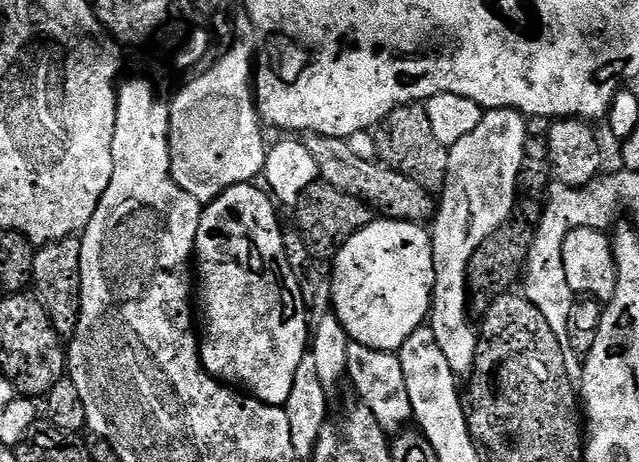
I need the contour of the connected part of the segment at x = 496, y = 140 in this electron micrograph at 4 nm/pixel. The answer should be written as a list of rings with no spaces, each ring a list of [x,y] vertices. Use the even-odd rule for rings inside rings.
[[[492,108],[484,111],[473,134],[465,134],[461,142],[449,149],[445,186],[429,228],[435,271],[429,327],[433,330],[433,338],[437,338],[437,346],[441,346],[445,358],[449,358],[449,366],[459,378],[466,377],[474,369],[479,345],[479,332],[476,325],[475,328],[471,325],[469,315],[469,262],[473,254],[477,254],[477,246],[481,246],[493,230],[512,219],[516,211],[515,195],[521,192],[525,142],[529,135],[527,124],[528,117],[516,108]]]

